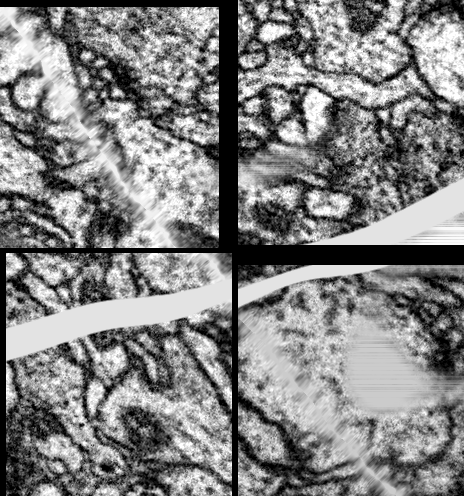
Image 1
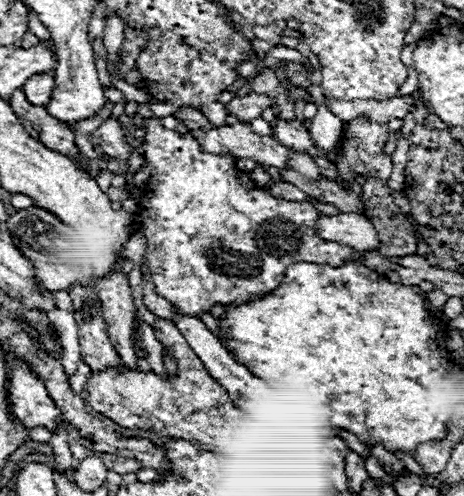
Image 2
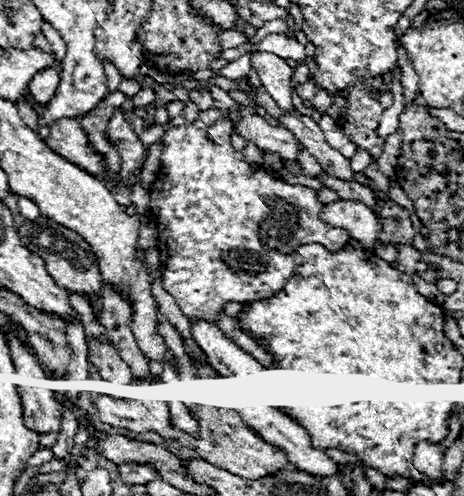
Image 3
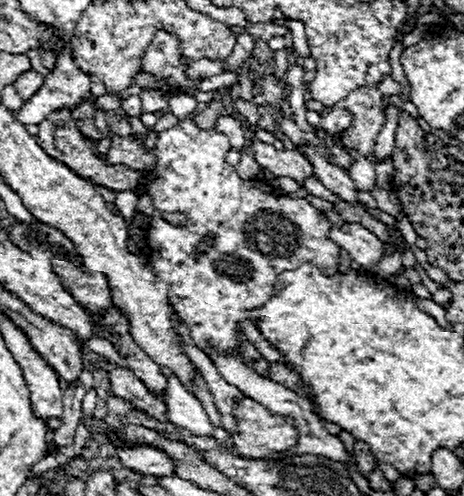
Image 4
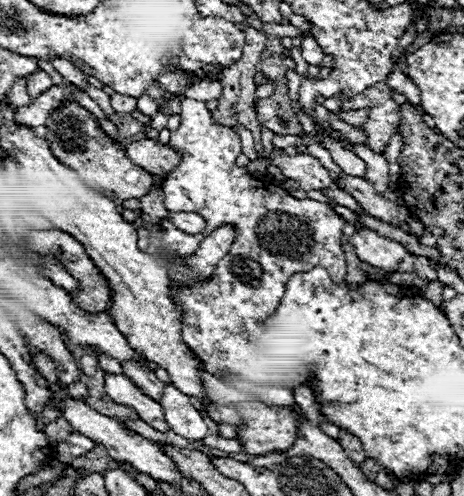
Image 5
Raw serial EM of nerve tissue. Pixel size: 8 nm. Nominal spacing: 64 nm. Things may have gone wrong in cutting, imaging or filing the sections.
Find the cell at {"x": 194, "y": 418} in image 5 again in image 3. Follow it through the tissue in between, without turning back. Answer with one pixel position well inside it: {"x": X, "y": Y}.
{"x": 182, "y": 420}

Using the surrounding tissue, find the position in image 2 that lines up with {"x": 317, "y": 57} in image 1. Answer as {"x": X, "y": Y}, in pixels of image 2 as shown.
{"x": 321, "y": 81}

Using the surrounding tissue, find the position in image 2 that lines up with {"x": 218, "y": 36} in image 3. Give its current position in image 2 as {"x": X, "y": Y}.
{"x": 224, "y": 64}

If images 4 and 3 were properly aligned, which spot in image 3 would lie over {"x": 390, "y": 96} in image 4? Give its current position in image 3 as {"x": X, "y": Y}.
{"x": 394, "y": 80}

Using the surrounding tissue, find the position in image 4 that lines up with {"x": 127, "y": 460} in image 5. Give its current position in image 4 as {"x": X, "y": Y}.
{"x": 137, "y": 462}

